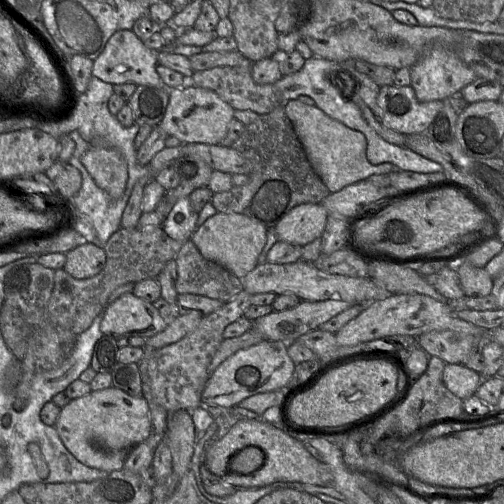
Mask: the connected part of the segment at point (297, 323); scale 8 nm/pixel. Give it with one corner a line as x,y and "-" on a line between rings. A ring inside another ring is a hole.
342,300
301,301
284,311
272,311
253,321
264,340
292,342
356,303

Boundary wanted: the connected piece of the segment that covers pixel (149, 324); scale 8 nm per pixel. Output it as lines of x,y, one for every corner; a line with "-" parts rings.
125,293
113,301
105,310
100,330
105,336
152,337
163,331
168,323
151,302

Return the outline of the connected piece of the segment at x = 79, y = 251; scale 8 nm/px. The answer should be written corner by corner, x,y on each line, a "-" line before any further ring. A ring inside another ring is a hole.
86,242
66,253
63,269
76,279
87,279
98,274
105,266
103,248

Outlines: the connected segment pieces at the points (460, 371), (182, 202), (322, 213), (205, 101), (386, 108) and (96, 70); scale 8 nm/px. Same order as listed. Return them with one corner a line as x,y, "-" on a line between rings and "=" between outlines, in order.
446,364
442,378
446,388
461,400
473,396
483,380
480,374
463,364
=
189,197
178,199
172,207
169,215
163,223
164,232
173,240
187,240
196,230
198,213
196,213
190,203
=
301,204
292,208
274,226
280,241
303,247
320,238
328,212
319,204
=
187,82
183,87
169,89
168,105
159,127
167,136
174,136
183,144
218,145
226,135
233,112
234,109
215,92
=
382,86
377,95
384,125
404,135
424,132
442,109
443,101
421,102
411,86
=
118,30
107,41
102,53
93,61
92,75
112,85
133,83
167,89
156,72
159,51
147,48
132,30

